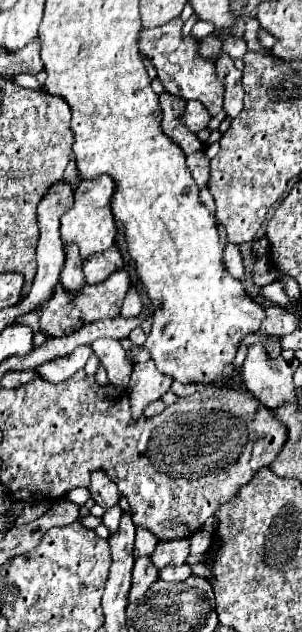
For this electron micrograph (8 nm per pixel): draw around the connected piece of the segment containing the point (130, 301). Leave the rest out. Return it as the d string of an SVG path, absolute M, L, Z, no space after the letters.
M132 288L132 290L128 290L128 294L124 298L120 316L124 316L124 318L136 318L140 312L142 312L142 300L140 300L140 294L136 292L136 288Z

